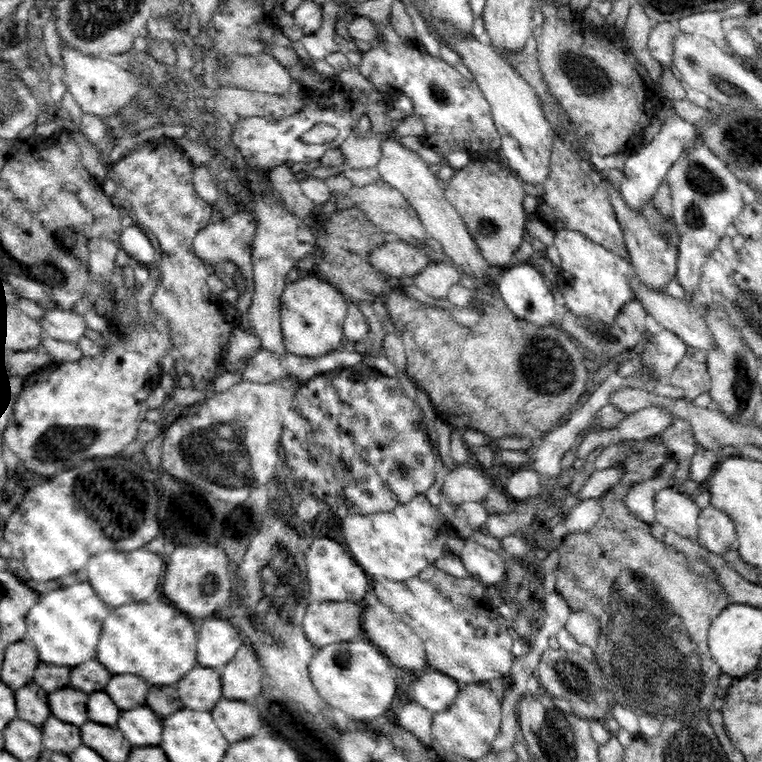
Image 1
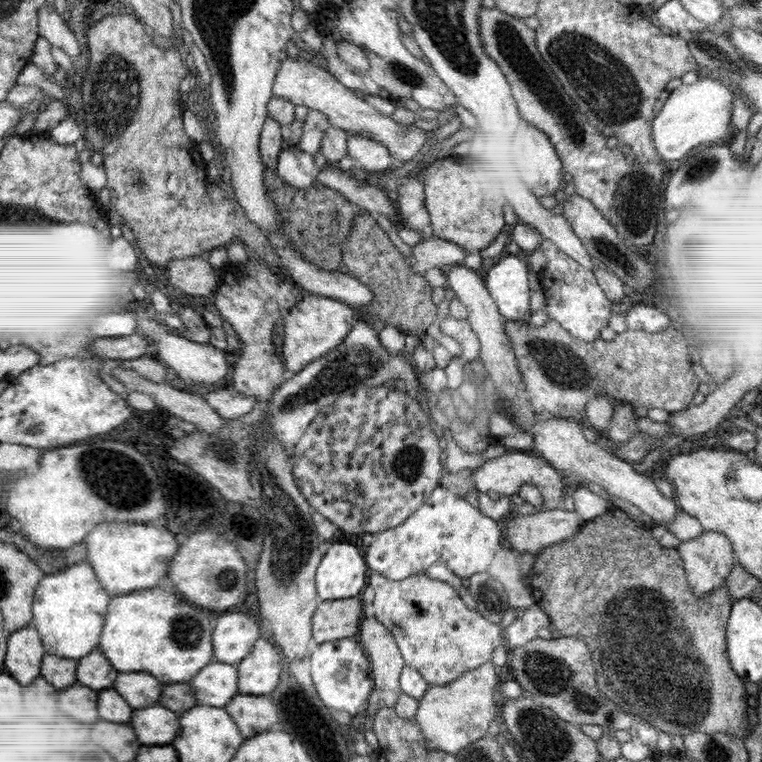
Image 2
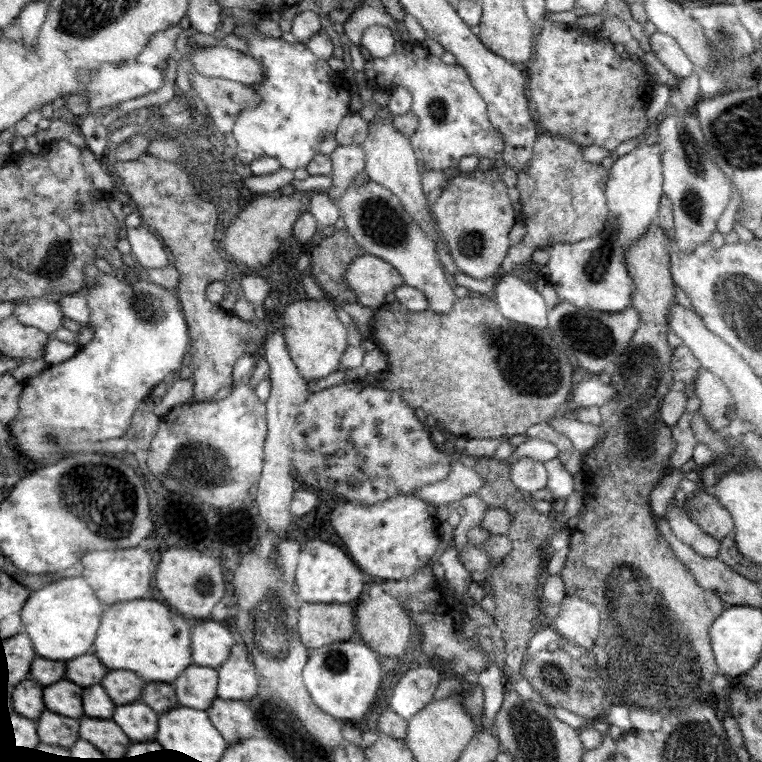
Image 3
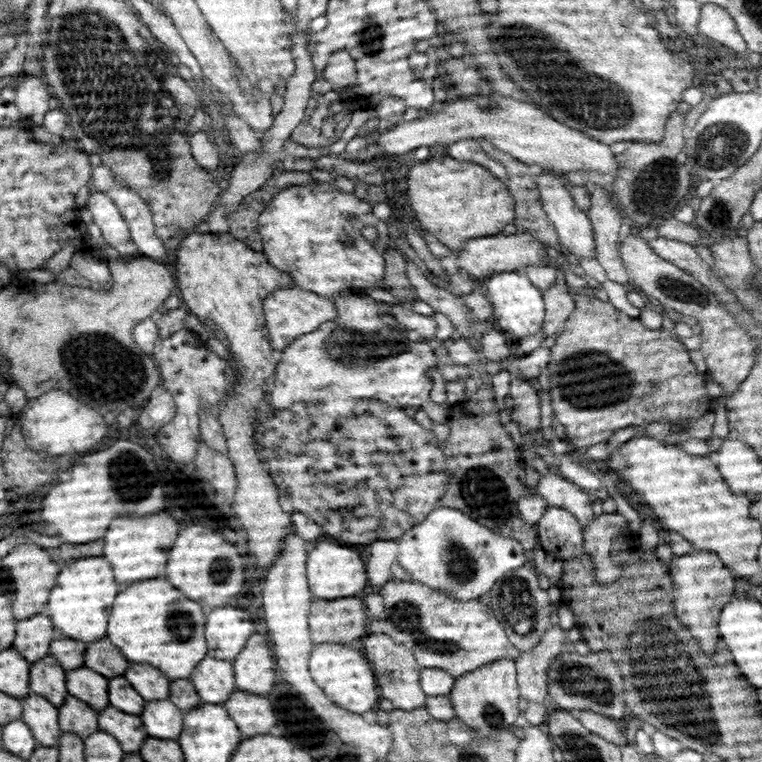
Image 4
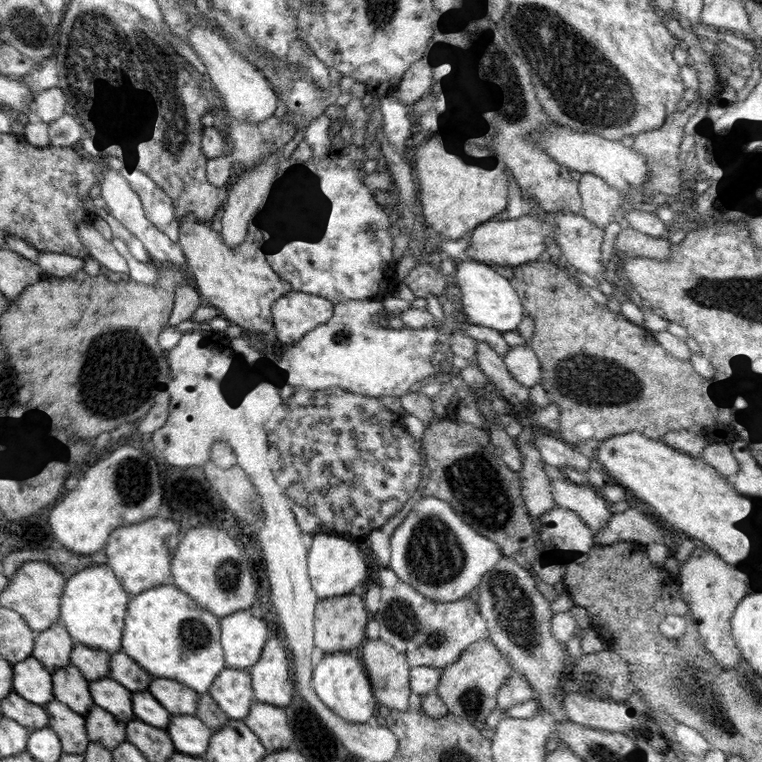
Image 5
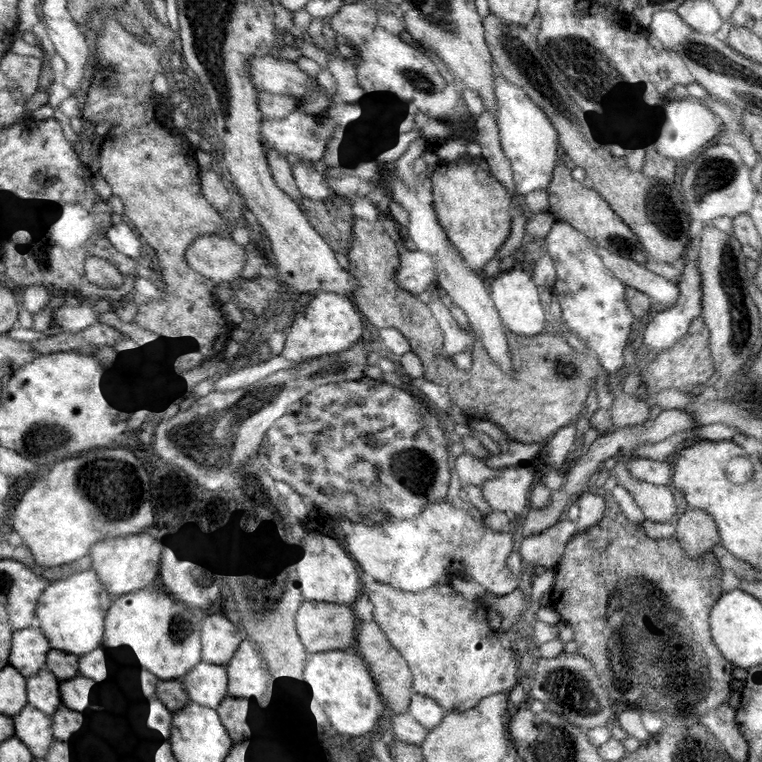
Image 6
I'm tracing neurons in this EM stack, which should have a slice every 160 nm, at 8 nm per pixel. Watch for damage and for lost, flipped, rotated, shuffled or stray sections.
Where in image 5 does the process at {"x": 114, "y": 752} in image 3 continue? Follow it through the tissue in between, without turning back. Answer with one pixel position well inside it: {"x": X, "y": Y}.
{"x": 155, "y": 744}

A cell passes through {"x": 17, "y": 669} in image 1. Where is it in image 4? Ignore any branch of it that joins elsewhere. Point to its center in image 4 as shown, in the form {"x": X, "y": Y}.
{"x": 34, "y": 638}

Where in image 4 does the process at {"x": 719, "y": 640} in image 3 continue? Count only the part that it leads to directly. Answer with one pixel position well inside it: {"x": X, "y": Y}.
{"x": 757, "y": 644}

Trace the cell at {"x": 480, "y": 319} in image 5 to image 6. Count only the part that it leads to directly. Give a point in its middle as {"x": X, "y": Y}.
{"x": 518, "y": 302}

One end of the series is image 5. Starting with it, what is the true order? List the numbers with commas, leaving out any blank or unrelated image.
5, 4, 2, 6, 1, 3

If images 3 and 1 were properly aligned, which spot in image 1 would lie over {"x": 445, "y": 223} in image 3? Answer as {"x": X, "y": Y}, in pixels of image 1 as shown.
{"x": 457, "y": 214}

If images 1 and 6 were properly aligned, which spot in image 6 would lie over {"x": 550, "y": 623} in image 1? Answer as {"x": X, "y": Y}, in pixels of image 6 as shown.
{"x": 545, "y": 632}

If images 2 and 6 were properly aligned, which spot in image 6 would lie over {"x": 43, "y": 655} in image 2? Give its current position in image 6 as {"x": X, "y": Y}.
{"x": 53, "y": 648}

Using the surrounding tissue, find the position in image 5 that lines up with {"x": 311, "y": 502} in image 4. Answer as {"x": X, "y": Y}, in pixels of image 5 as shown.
{"x": 305, "y": 490}

